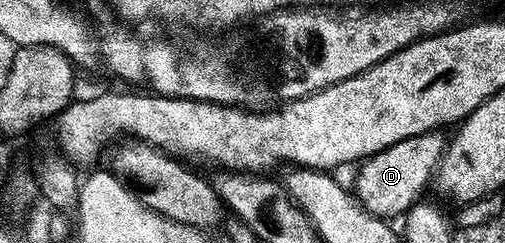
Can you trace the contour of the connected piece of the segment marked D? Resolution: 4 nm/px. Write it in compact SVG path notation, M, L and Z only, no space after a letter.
M432 131L424 135L402 139L392 147L367 157L361 163L361 170L356 180L355 195L363 208L385 220L401 217L419 201L420 192L429 184L445 157L448 142L443 133Z

